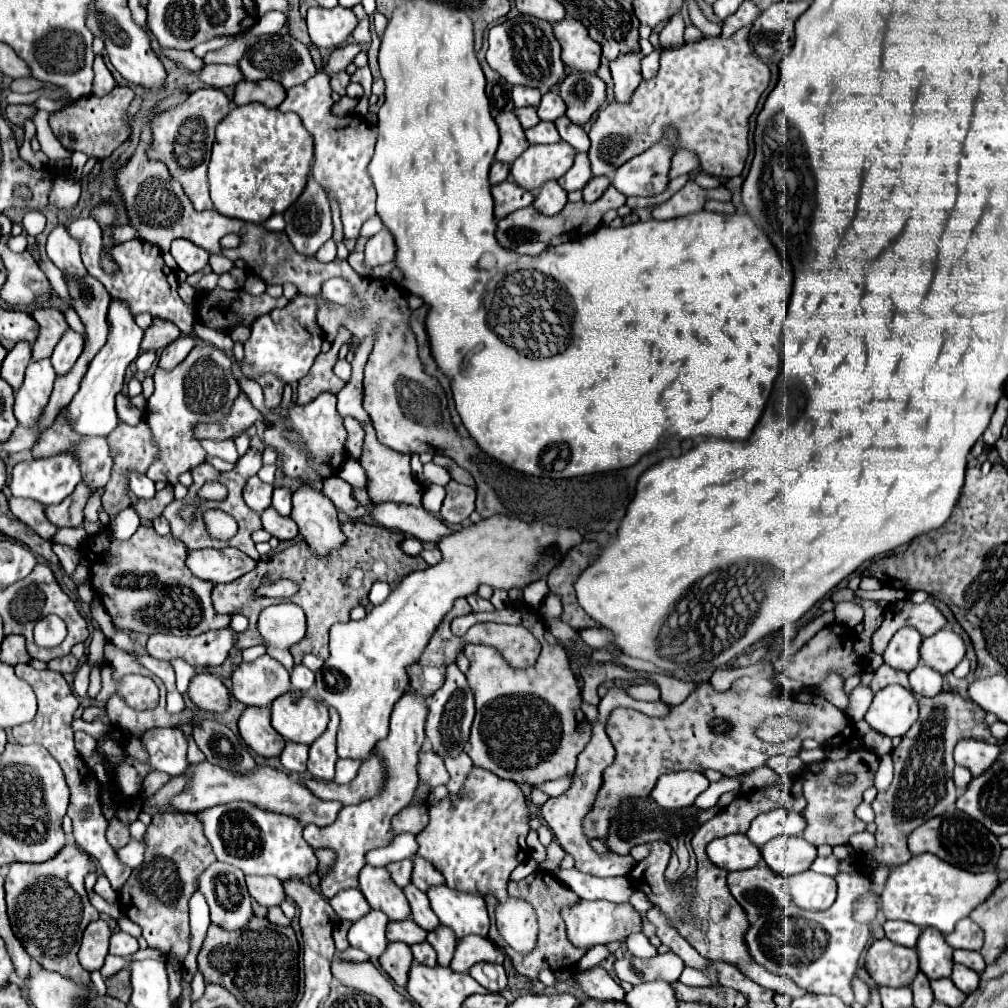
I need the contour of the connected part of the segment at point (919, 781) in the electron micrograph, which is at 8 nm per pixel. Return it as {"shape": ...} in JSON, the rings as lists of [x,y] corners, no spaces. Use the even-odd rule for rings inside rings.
{"shape":[[[940,693],[932,699],[918,697],[920,715],[916,723],[902,737],[900,745],[890,753],[894,759],[894,781],[886,793],[876,795],[872,809],[876,813],[876,849],[868,855],[868,865],[874,869],[880,863],[892,867],[906,863],[912,855],[908,851],[908,835],[924,821],[942,815],[952,803],[956,803],[956,787],[952,781],[954,759],[952,751],[960,739],[976,739],[996,743],[990,735],[990,727],[982,723],[984,711],[970,699],[962,699],[958,693]]]}

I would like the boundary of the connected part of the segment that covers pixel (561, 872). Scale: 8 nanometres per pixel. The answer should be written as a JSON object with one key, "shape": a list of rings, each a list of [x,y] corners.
{"shape":[[[558,869],[554,871],[554,875],[572,891],[576,891],[580,899],[608,899],[614,903],[628,903],[630,895],[634,893],[634,887],[628,877],[600,879],[584,875],[578,869]]]}

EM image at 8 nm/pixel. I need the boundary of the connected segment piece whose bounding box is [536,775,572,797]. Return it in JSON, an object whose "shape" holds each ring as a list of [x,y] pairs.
{"shape":[[[566,775],[566,777],[554,779],[554,781],[548,781],[548,783],[542,783],[542,785],[536,785],[536,789],[542,789],[544,793],[548,793],[548,795],[552,797],[552,795],[560,795],[560,793],[564,793],[570,785],[572,785],[572,775]]]}

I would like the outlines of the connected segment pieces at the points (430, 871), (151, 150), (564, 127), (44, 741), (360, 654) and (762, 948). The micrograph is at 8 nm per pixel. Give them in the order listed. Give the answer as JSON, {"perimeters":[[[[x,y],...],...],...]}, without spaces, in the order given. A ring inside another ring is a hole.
{"perimeters":[[[[416,855],[416,857],[414,857],[412,883],[426,893],[430,887],[434,887],[434,885],[444,885],[446,881],[444,881],[444,875],[440,875],[440,873],[436,871],[436,867],[432,867],[426,859],[422,859],[422,857]]],[[[204,87],[194,91],[180,107],[156,115],[150,121],[152,129],[152,145],[148,147],[148,159],[162,161],[172,177],[182,183],[184,193],[190,197],[192,205],[196,211],[204,211],[212,207],[210,195],[208,195],[208,157],[210,157],[210,147],[214,143],[214,129],[220,119],[224,119],[230,111],[230,101],[228,97],[216,89],[216,87]]],[[[568,117],[556,119],[556,129],[558,129],[560,137],[562,137],[566,143],[570,143],[576,151],[588,151],[588,149],[590,149],[590,139],[588,139],[586,131],[584,131],[580,125],[572,123]]],[[[16,665],[16,675],[20,679],[24,679],[34,689],[34,693],[38,697],[38,713],[32,721],[14,727],[12,729],[14,737],[20,745],[38,743],[38,745],[46,747],[50,751],[50,755],[60,763],[60,767],[66,775],[66,783],[70,787],[68,817],[72,819],[72,825],[74,825],[74,839],[76,839],[76,843],[82,851],[86,851],[92,859],[98,861],[98,865],[102,867],[104,875],[108,877],[112,889],[116,893],[120,893],[122,885],[130,877],[130,867],[126,867],[124,863],[118,861],[116,851],[106,841],[108,821],[102,815],[100,783],[96,781],[96,777],[92,777],[92,769],[86,765],[86,761],[80,757],[80,753],[74,747],[74,733],[72,733],[70,723],[72,723],[72,713],[78,709],[78,699],[74,697],[70,685],[66,683],[66,679],[60,673],[54,673],[54,671],[48,671],[48,669],[36,671],[30,665]]],[[[494,515],[490,519],[482,519],[476,525],[470,525],[450,537],[442,537],[438,543],[442,551],[442,561],[424,571],[412,571],[404,577],[388,595],[388,599],[360,619],[348,623],[336,623],[330,629],[330,657],[324,661],[322,669],[316,671],[316,695],[320,695],[328,705],[332,705],[340,713],[340,729],[338,729],[338,757],[350,759],[366,759],[376,743],[388,737],[388,721],[396,701],[406,693],[410,677],[406,667],[414,665],[424,653],[428,639],[438,629],[442,619],[454,607],[458,597],[468,597],[478,591],[480,585],[490,585],[494,589],[524,589],[526,585],[546,579],[548,573],[560,565],[566,551],[580,545],[582,535],[574,529],[560,529],[544,523],[524,523],[518,519],[510,519],[504,515]]],[[[838,873],[836,883],[838,883],[838,897],[830,909],[826,909],[826,911],[802,911],[800,909],[800,913],[796,917],[784,915],[784,913],[776,913],[772,917],[760,917],[754,925],[750,925],[750,929],[746,933],[746,945],[750,949],[750,955],[754,957],[754,961],[760,963],[770,973],[786,977],[786,979],[794,981],[798,987],[812,991],[812,993],[838,995],[846,1005],[852,1005],[854,993],[852,993],[850,979],[856,975],[858,957],[870,935],[868,925],[856,923],[852,919],[852,903],[856,901],[856,897],[860,897],[862,893],[866,893],[870,889],[870,879],[864,877],[862,873]]]]}

